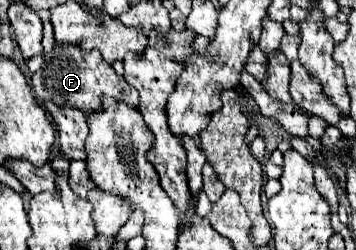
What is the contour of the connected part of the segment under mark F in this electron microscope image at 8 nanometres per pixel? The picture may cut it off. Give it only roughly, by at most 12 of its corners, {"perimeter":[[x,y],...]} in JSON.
{"perimeter":[[55,44],[31,76],[39,102],[101,110],[139,94],[99,50]]}

